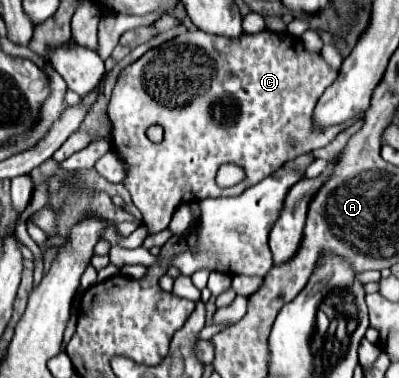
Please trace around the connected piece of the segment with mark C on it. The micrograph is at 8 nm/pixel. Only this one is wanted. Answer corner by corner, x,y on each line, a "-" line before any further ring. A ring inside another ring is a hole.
192,30
148,50
142,58
126,66
114,84
108,116
112,122
114,150
126,166
126,178
122,184
130,192
134,206
142,212
144,226
148,226
150,234
164,230
178,206
204,200
208,196
238,196
246,186
258,184
276,172
284,162
332,142
334,136
350,124
342,124
342,128
316,130
312,124
312,110
334,78
336,72
326,66
320,54
310,56
300,38
270,30
242,34
238,38
212,36
204,30
-
150,124
160,124
164,128
164,140
160,144
152,144
146,138
146,128
-
222,164
236,164
244,168
246,178
236,186
220,188
216,184
216,172

